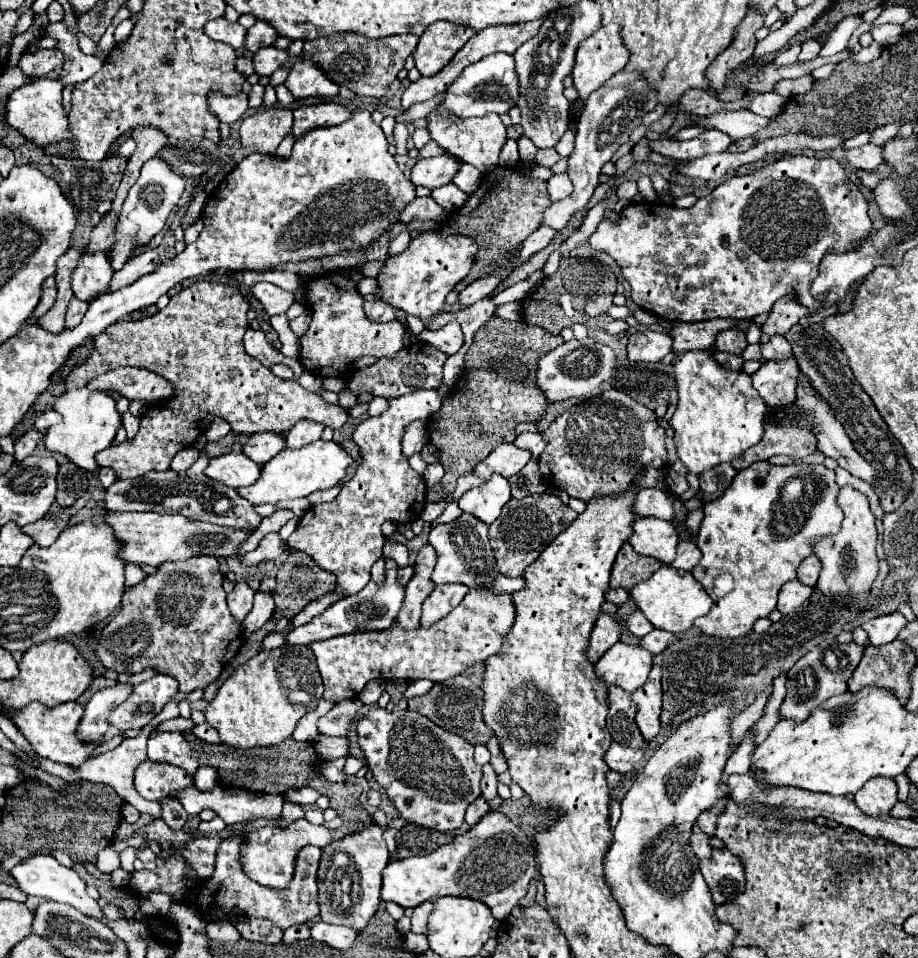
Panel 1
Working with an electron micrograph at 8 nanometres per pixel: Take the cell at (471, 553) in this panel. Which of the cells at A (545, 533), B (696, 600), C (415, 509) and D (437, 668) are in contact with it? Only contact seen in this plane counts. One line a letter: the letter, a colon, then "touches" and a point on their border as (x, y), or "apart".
A: touches (494, 559)
B: apart
C: apart
D: touches (490, 589)

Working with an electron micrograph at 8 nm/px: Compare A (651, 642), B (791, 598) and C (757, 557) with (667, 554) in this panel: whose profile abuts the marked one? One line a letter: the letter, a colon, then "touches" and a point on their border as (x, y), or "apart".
A: apart
B: apart
C: apart

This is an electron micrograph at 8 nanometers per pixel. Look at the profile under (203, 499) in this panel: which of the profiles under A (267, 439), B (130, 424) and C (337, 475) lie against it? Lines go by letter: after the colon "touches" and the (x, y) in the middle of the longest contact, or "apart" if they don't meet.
A: apart
B: apart
C: touches (244, 498)

